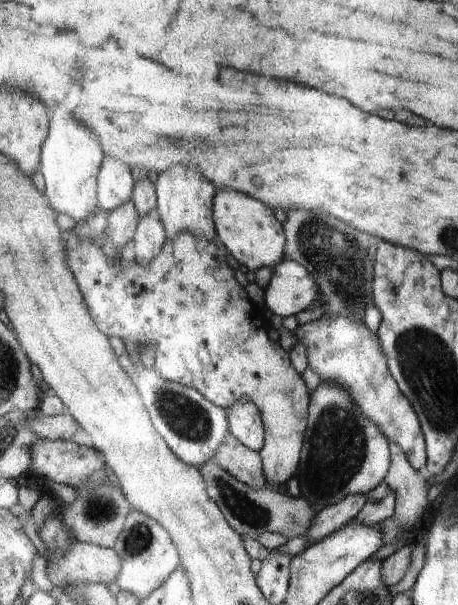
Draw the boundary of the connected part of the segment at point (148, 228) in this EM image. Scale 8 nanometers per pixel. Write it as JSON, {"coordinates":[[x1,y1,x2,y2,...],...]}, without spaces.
{"coordinates":[[157,208,149,210,143,218,140,218,136,234,133,236,135,242,135,262,149,264,167,242,163,222]]}

